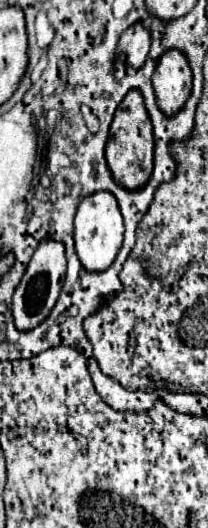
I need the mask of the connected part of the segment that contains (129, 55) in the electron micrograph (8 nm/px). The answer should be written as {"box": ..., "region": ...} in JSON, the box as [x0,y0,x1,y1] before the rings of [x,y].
{"box":[113,24,149,70],"region":[[[133,24],[133,28],[127,28],[117,44],[113,68],[117,70],[117,64],[123,62],[127,68],[139,70],[147,58],[149,52],[149,30],[143,28],[143,24]]]}

